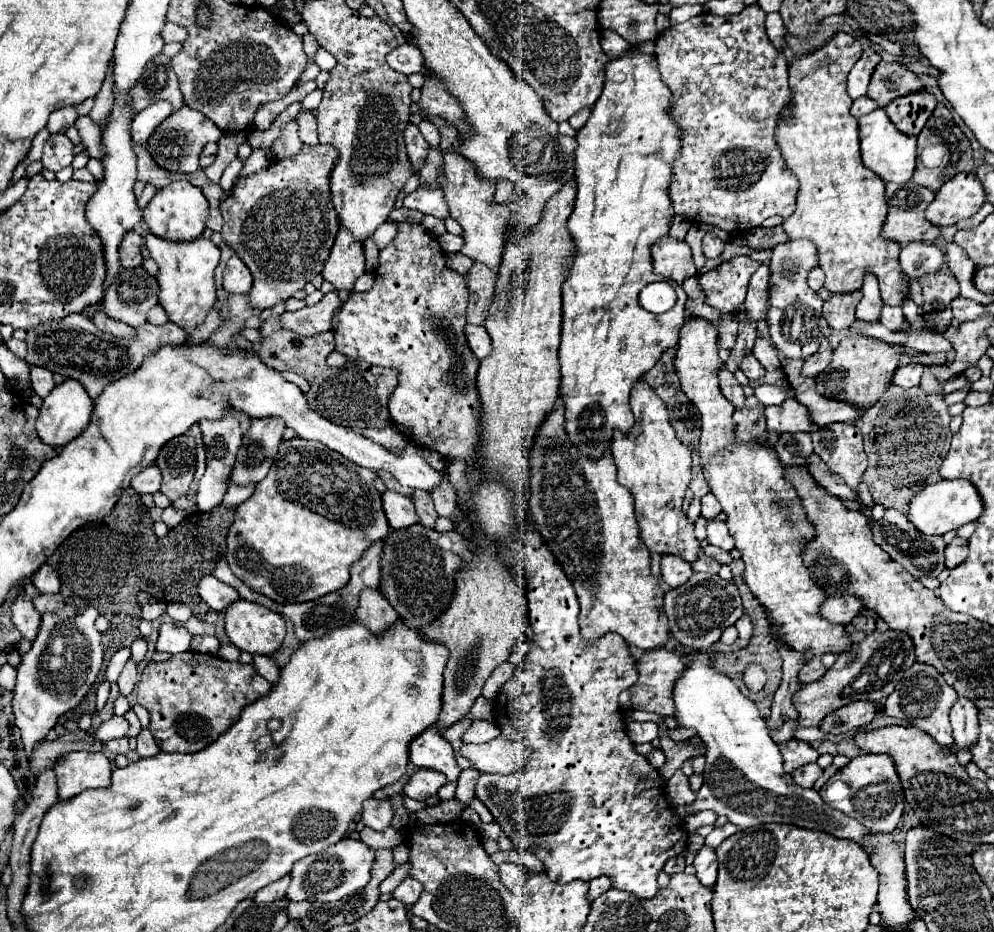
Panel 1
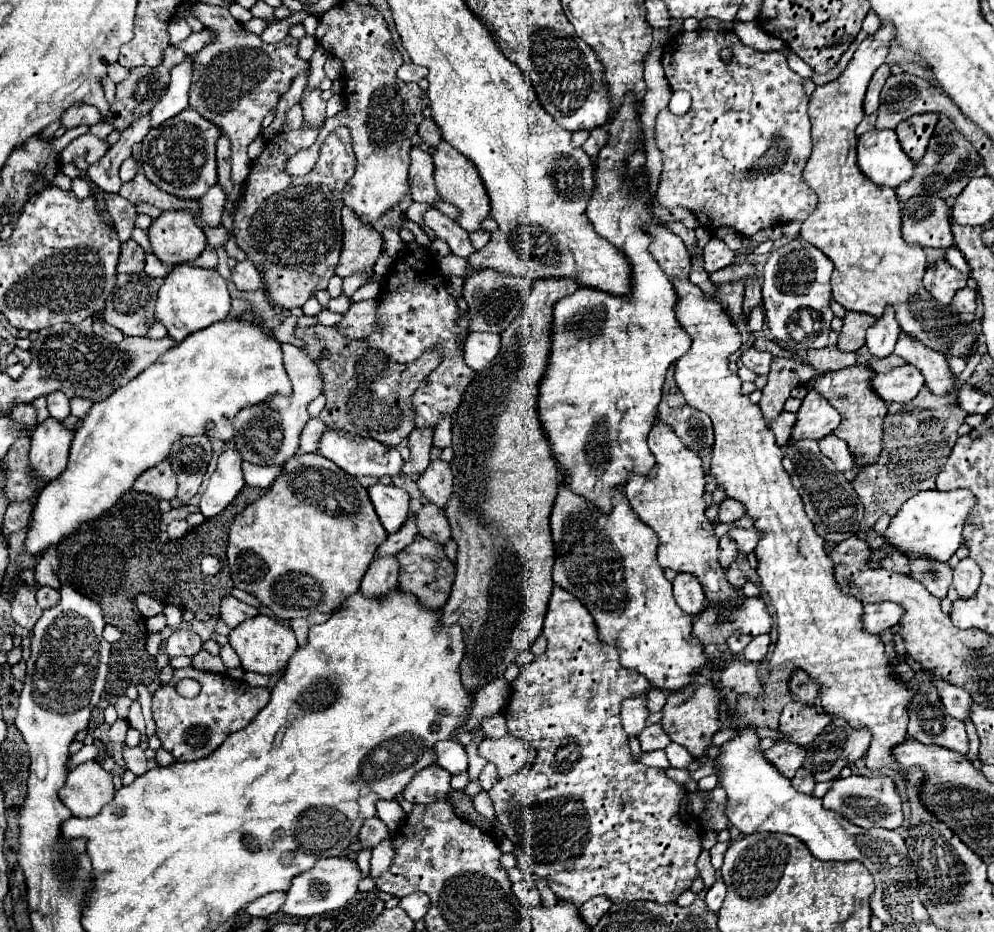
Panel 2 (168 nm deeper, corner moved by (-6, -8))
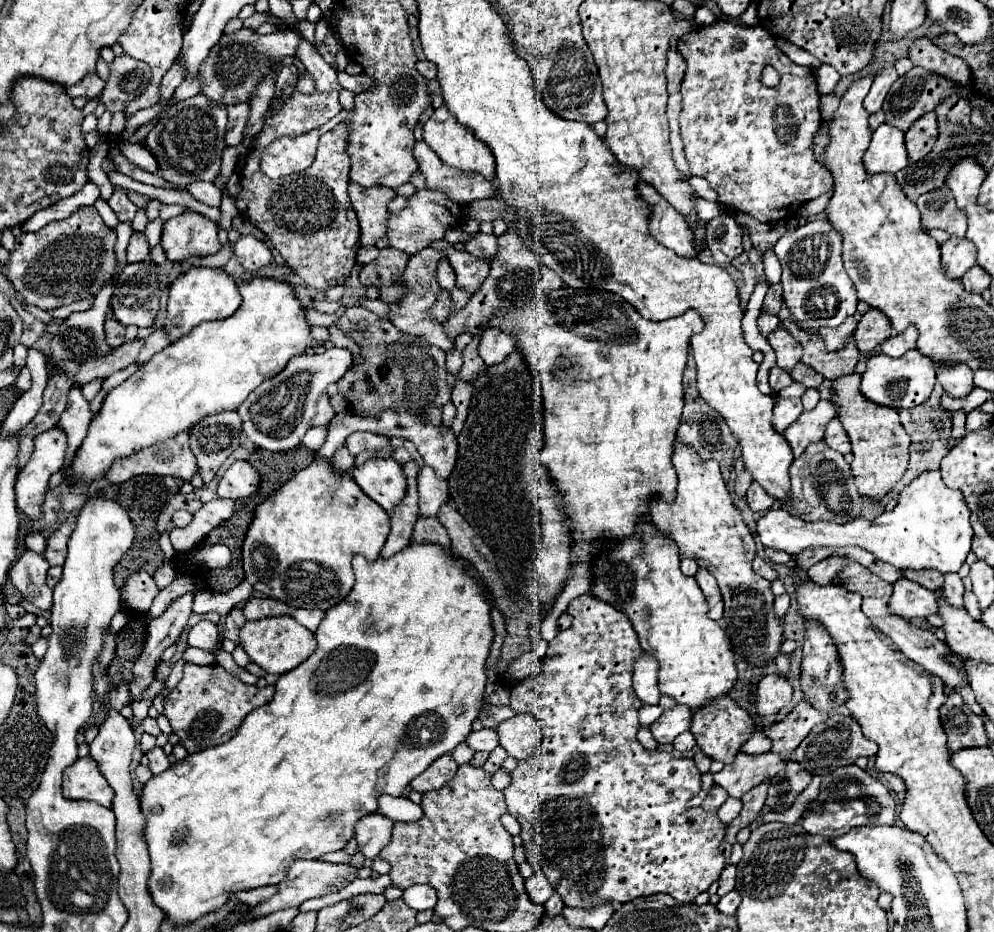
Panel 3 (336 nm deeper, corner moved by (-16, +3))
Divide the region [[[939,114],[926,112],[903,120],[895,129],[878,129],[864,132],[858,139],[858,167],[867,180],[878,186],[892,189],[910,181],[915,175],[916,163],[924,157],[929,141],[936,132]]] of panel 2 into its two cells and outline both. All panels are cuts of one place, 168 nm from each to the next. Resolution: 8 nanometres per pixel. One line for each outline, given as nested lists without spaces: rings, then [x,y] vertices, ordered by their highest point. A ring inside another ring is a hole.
[[[933,112],[910,116],[895,128],[898,141],[914,163],[924,157],[930,138],[936,132],[938,117],[939,114]]]
[[[895,129],[864,132],[858,139],[858,167],[867,180],[892,189],[910,181],[916,163],[904,152]]]

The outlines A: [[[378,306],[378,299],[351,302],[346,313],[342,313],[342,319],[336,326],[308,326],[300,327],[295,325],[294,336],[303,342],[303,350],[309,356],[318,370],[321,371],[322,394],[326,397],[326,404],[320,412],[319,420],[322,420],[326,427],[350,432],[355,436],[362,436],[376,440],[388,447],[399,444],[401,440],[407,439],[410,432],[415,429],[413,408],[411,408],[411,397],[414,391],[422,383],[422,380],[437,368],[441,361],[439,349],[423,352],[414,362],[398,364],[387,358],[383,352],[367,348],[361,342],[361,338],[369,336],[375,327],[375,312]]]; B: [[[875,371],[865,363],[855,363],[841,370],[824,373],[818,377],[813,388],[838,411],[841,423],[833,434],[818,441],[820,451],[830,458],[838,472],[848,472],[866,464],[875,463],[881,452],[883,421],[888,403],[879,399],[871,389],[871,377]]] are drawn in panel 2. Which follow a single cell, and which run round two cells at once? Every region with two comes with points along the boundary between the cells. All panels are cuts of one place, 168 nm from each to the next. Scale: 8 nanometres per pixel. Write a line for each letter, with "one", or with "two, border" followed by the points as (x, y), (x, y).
A: two, border (334, 327), (350, 339), (358, 338), (360, 340)
B: two, border (833, 434), (840, 437), (847, 444), (858, 467)

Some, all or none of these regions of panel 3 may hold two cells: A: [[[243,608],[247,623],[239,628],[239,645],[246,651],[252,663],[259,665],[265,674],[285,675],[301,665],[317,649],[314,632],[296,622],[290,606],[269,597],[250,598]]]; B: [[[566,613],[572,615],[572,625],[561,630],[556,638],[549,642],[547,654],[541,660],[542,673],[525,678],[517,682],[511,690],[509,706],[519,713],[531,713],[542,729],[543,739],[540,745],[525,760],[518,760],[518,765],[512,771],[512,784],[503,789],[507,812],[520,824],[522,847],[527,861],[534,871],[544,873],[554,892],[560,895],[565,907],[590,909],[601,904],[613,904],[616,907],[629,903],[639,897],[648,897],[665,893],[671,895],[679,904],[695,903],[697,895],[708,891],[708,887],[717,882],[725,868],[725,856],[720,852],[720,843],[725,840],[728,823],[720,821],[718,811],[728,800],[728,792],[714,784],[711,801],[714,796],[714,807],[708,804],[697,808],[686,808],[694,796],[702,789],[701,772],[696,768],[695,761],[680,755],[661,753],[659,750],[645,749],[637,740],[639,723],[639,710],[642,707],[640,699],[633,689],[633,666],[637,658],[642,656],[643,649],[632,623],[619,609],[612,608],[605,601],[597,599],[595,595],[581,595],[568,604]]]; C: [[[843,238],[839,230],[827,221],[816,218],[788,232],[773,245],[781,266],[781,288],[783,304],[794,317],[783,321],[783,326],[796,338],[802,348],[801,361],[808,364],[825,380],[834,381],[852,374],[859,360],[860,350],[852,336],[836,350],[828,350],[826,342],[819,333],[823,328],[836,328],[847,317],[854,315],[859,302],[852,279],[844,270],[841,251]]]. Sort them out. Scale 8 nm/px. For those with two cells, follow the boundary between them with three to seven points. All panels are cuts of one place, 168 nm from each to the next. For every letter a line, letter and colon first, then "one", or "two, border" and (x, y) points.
A: two, border (290, 614), (268, 616), (247, 621)
B: one
C: two, border (793, 319), (802, 328), (818, 332)

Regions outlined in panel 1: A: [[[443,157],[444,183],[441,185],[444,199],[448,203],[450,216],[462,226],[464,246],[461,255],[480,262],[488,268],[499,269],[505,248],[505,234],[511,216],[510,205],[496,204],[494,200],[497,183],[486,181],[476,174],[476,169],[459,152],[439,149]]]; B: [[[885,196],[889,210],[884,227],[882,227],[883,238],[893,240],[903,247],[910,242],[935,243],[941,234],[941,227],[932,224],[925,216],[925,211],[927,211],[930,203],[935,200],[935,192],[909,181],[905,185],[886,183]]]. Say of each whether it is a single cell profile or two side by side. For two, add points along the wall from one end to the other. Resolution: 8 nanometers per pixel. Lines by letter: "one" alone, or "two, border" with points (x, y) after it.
A: one
B: one

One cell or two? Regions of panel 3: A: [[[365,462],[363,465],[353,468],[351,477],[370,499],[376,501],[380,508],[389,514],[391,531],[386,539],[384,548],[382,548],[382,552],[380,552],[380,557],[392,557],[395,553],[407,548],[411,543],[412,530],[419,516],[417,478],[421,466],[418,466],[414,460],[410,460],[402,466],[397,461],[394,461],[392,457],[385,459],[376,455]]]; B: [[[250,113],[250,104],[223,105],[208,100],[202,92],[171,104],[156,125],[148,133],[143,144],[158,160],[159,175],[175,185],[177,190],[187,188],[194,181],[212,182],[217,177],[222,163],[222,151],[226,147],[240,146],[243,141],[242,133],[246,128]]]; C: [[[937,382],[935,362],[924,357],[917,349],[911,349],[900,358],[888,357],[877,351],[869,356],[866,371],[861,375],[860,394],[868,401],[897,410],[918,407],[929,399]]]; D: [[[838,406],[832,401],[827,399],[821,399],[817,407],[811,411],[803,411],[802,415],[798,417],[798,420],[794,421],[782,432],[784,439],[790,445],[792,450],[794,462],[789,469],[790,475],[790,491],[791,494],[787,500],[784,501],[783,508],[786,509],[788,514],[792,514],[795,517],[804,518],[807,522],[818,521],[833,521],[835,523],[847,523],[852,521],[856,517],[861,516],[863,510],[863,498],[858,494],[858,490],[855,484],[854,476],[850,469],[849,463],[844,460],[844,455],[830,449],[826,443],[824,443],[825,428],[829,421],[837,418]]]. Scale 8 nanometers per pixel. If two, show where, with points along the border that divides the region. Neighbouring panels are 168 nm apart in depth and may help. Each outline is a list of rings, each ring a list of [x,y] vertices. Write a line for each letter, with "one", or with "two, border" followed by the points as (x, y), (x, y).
A: two, border (403, 466), (402, 472), (406, 482), (404, 495), (388, 513)
B: two, border (226, 106), (226, 124), (223, 139), (226, 146)
C: one
D: two, border (822, 440), (812, 442), (795, 459)

